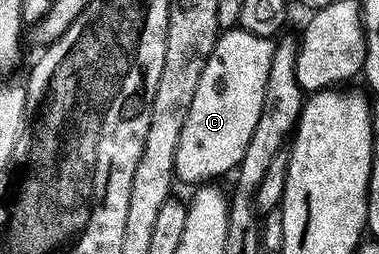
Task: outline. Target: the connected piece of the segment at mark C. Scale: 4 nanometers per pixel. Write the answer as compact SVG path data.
M239 29L221 34L206 65L206 73L202 73L202 81L198 81L198 94L194 96L190 117L186 117L186 129L182 129L176 158L176 177L181 184L208 185L220 181L223 175L231 176L239 168L242 157L246 157L246 149L250 149L254 129L258 129L258 120L262 118L262 105L266 105L266 81L270 81L270 65L274 65L275 52L276 43L266 37L254 37L254 33Z

